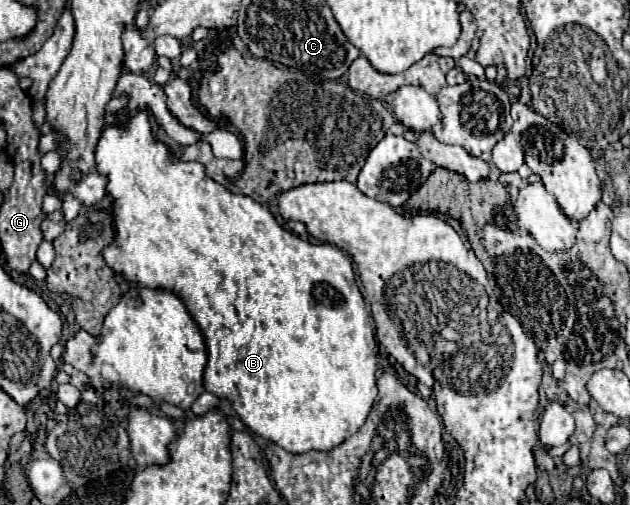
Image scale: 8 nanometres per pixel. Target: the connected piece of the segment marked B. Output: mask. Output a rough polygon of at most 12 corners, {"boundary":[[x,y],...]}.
{"boundary":[[145,110],[109,126],[105,262],[175,292],[205,390],[291,454],[353,436],[377,340],[349,256]]}

